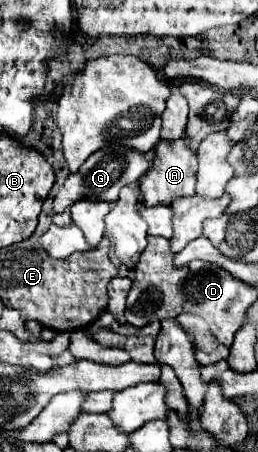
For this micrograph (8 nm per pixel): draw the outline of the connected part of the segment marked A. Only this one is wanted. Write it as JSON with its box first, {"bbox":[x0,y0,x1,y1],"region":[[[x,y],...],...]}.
{"bbox":[139,138,197,206],"region":[[[181,138],[173,144],[159,142],[153,168],[139,180],[143,204],[145,206],[169,206],[173,202],[173,198],[193,196],[195,194],[195,176],[197,176],[197,158],[189,150],[185,138]]]}

